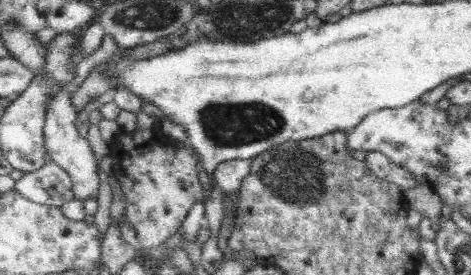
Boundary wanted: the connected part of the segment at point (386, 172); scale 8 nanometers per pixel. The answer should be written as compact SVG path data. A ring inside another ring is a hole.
M367 151L366 164L374 176L399 186L402 192L417 187L417 182L407 170L391 163L381 152Z

